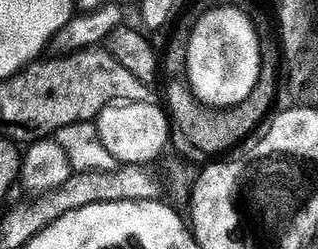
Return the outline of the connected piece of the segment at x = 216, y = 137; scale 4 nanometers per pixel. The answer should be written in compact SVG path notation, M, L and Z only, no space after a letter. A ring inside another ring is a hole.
M270 64L263 65L260 76L256 80L256 88L252 88L248 100L244 100L235 106L205 108L194 97L193 91L185 81L174 80L170 84L171 86L166 90L166 102L164 101L164 104L168 109L168 117L173 128L184 132L188 139L196 144L197 148L209 156L226 156L237 151L247 141L245 138L258 125L261 127L271 117L272 111L275 109L274 101L278 98L278 74L270 67Z

